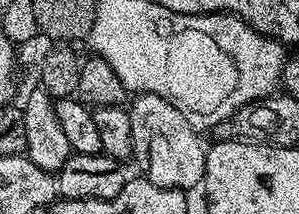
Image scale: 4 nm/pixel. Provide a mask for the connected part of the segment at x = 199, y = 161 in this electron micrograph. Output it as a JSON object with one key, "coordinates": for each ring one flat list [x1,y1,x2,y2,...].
{"coordinates":[[139,94,133,98,128,110,133,141,132,155,146,169,145,178,161,187,176,187,185,192,205,180,207,144,202,144,203,136,190,124,186,115,176,109,176,105,164,101,164,97]]}

